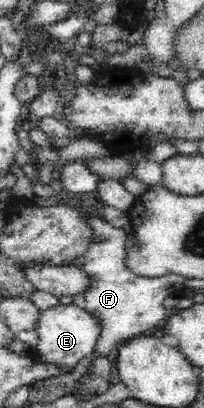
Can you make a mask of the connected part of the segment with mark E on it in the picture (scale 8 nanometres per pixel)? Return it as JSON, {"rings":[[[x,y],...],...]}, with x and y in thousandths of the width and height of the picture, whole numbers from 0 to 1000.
{"rings":[[[279,743],[270,752],[206,762],[176,794],[186,841],[147,853],[137,875],[162,885],[206,882],[240,892],[275,892],[304,902],[304,912],[348,912],[387,882],[436,873],[461,860],[466,841],[485,828],[495,801],[480,784],[407,755],[368,745],[304,748]]]}

